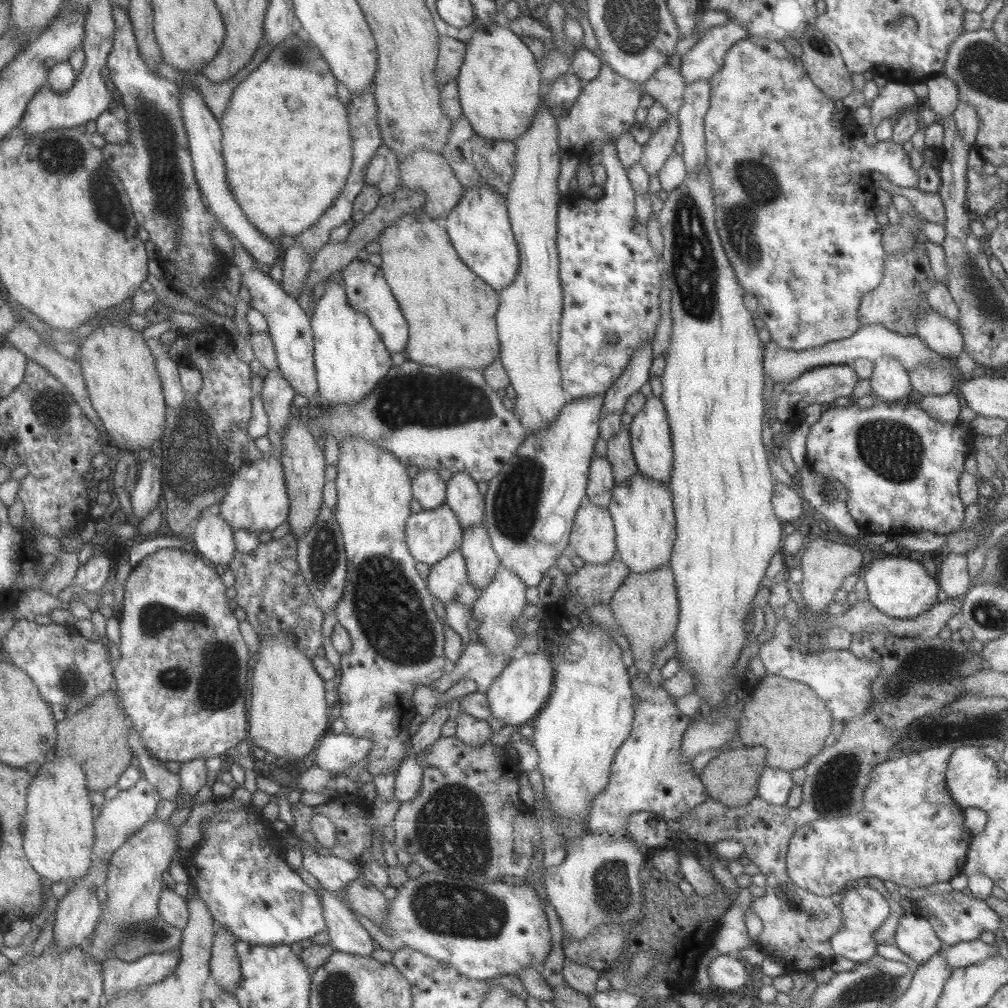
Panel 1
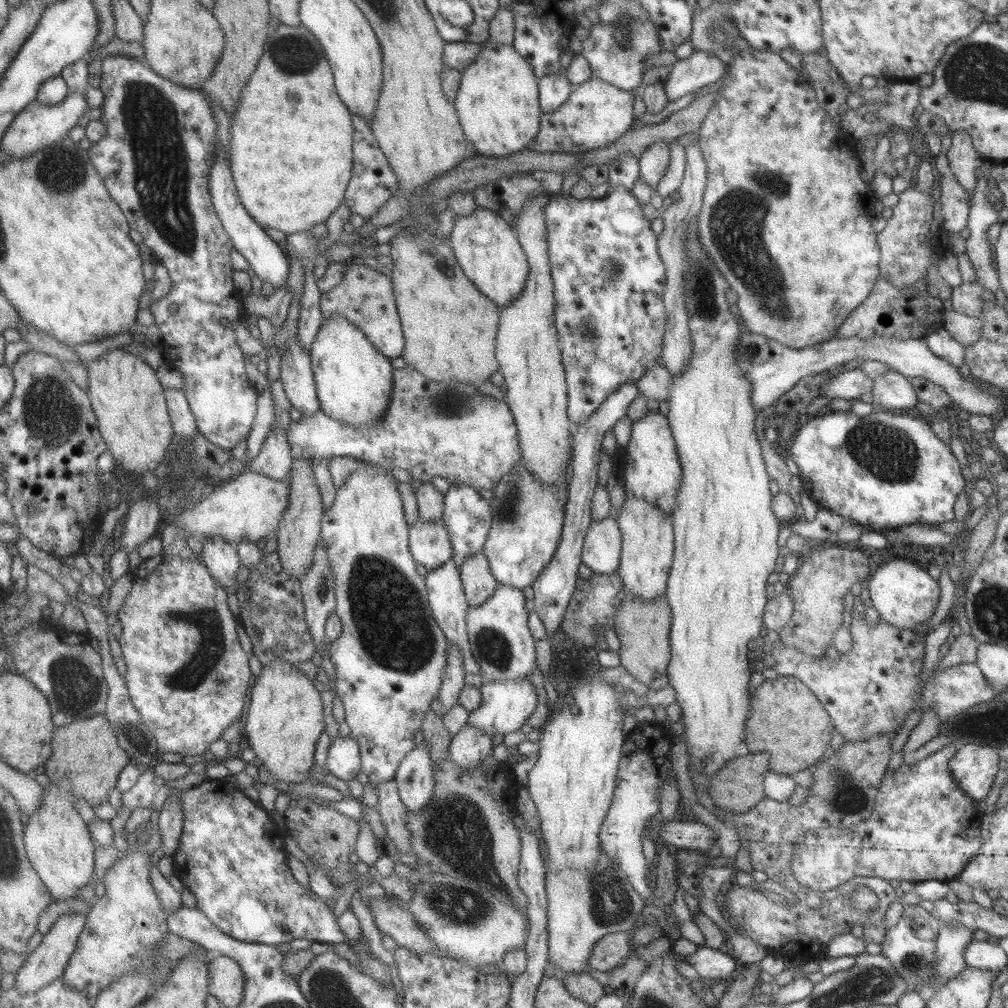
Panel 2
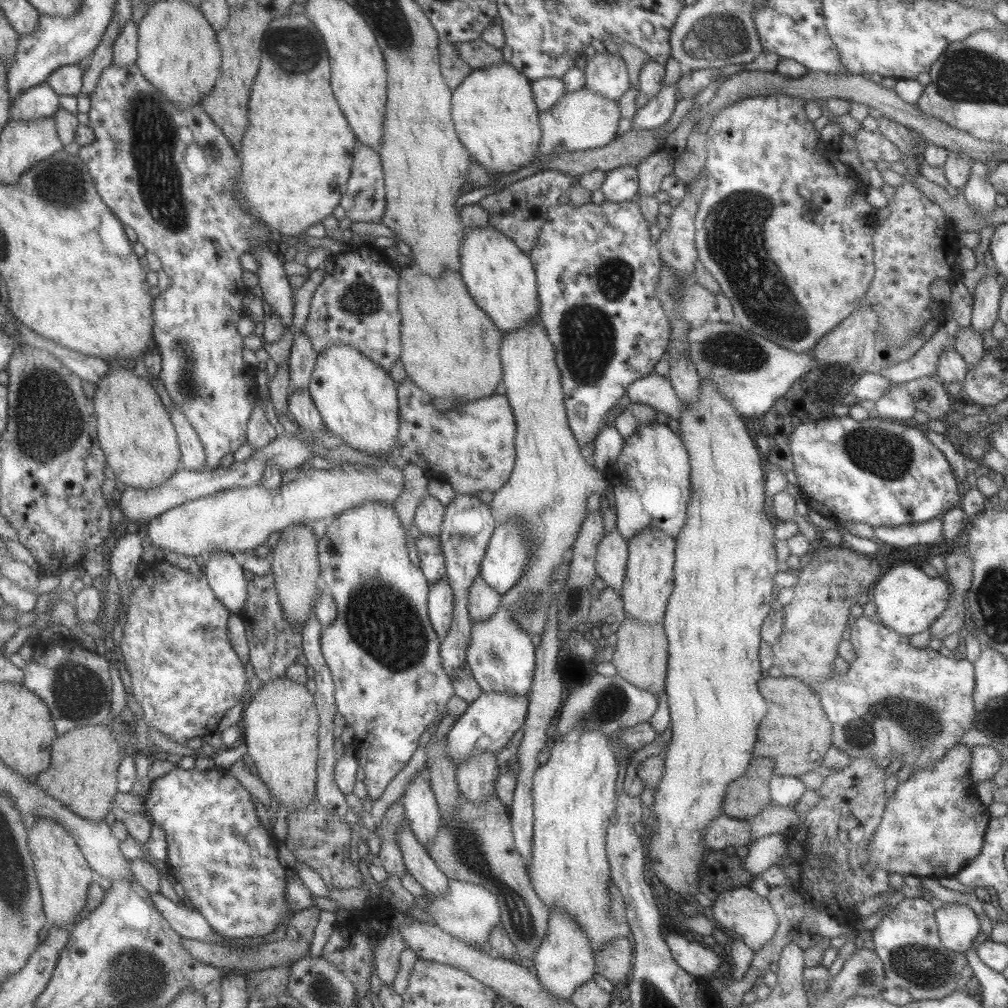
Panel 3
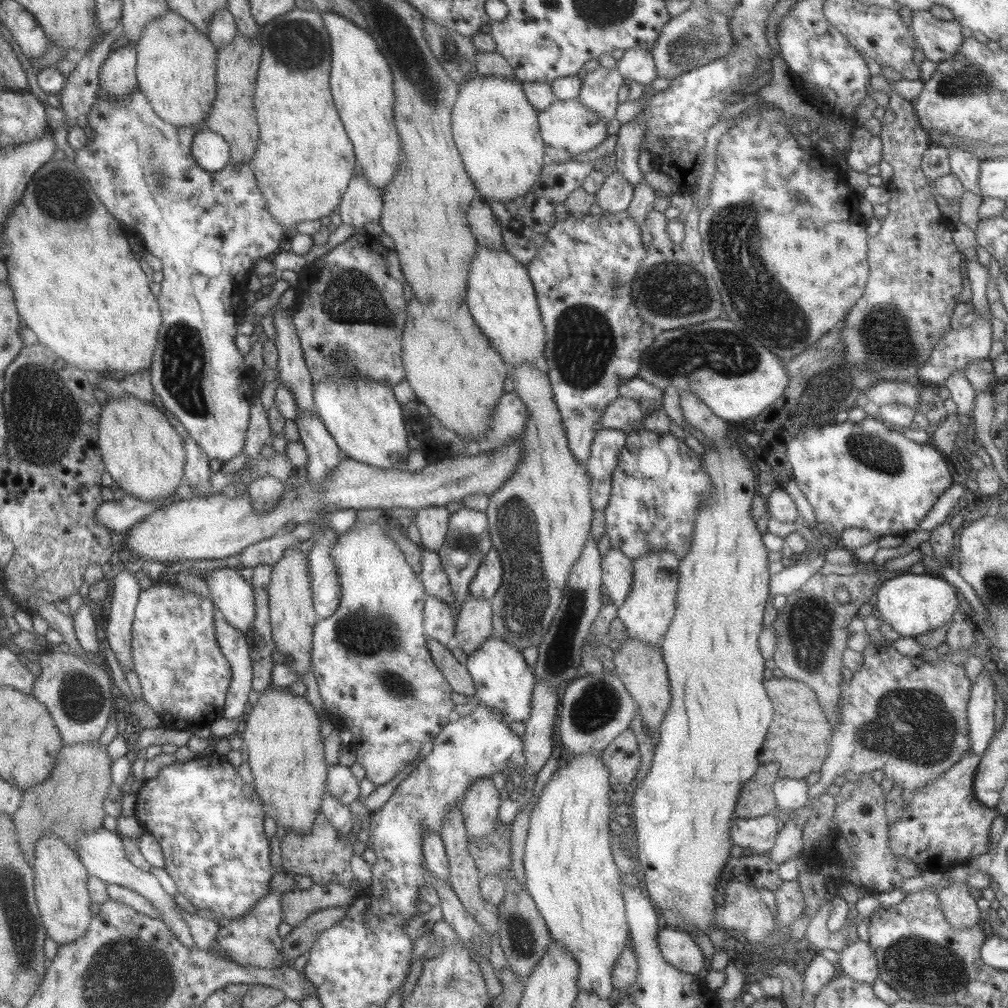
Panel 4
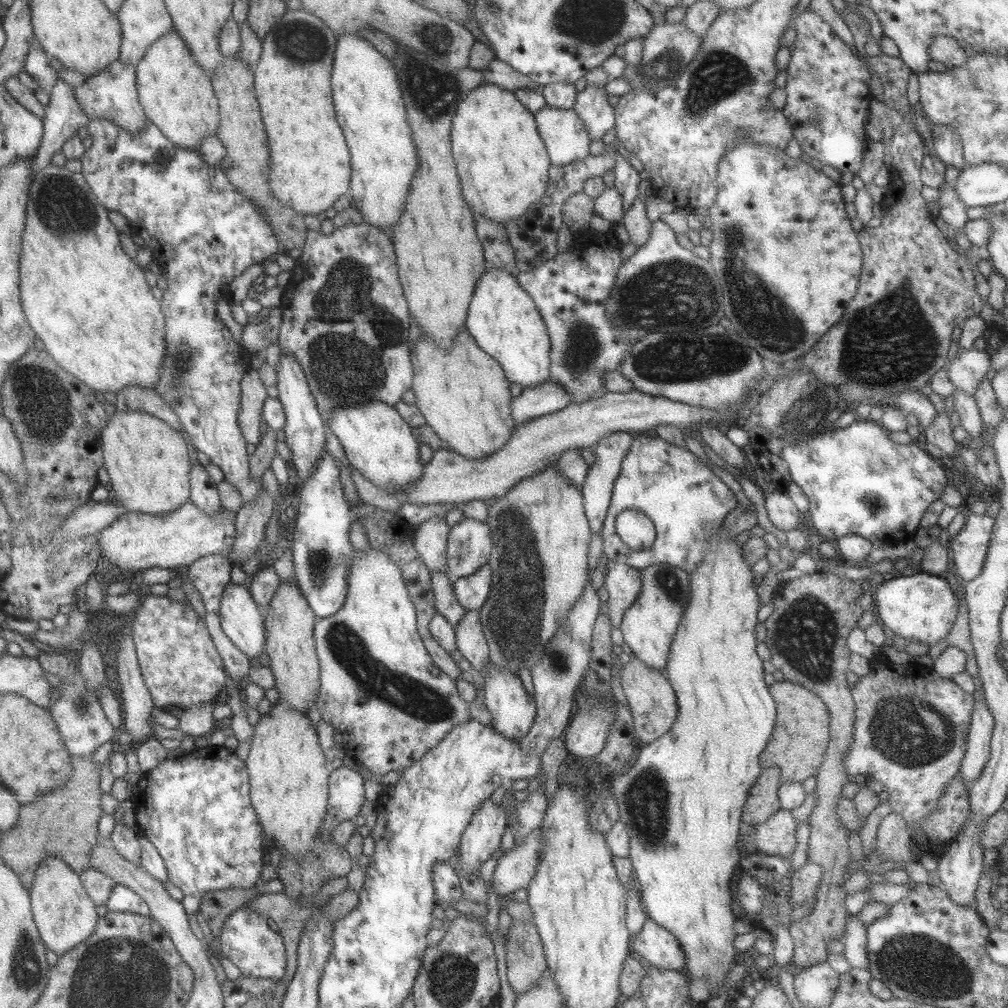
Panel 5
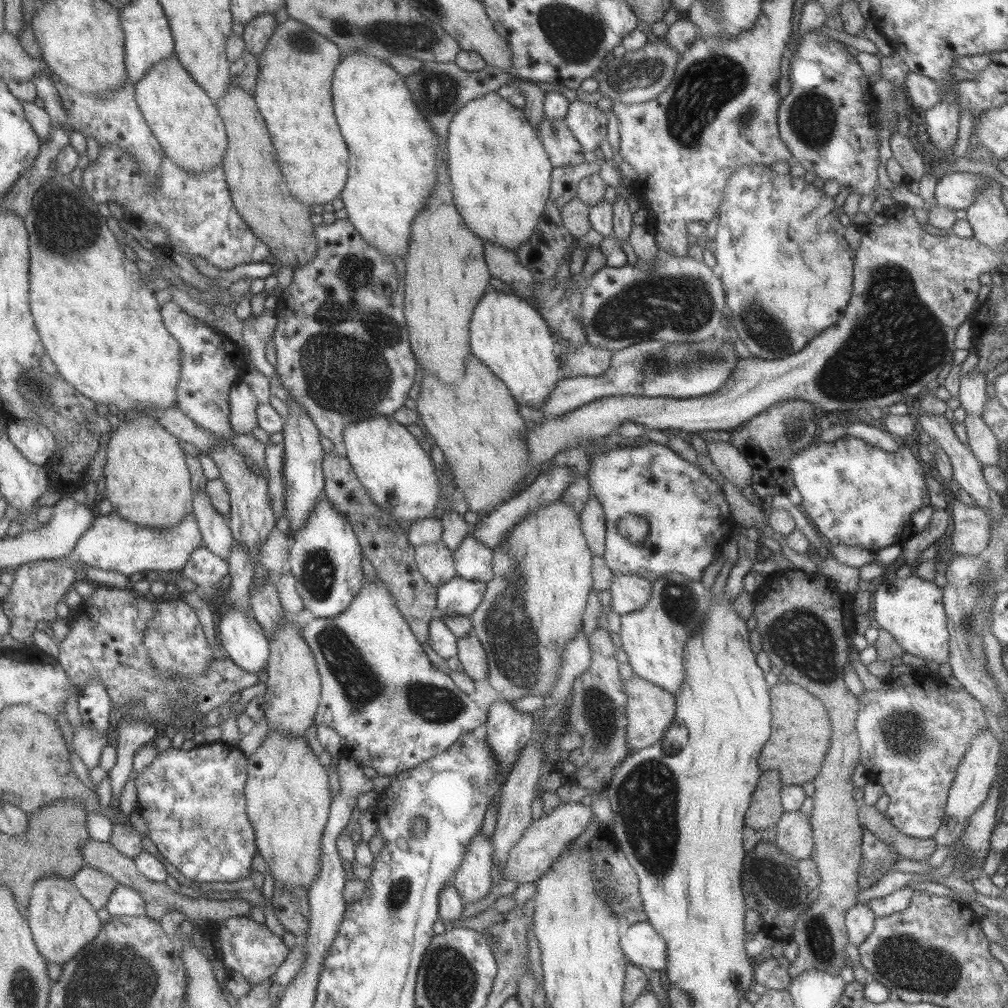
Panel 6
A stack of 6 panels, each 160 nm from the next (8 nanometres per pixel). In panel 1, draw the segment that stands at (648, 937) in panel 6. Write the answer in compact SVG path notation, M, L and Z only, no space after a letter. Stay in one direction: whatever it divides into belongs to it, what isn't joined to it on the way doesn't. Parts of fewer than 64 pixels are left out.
M719 954L706 966L710 984L732 991L743 988L747 982L747 973L741 962L732 954Z

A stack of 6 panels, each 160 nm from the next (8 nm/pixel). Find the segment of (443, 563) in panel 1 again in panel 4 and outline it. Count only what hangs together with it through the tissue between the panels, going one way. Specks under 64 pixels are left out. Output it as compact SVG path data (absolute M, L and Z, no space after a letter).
M427 595L422 615L424 636L432 638L442 645L447 644L449 638L454 635L454 618L451 608L444 602Z

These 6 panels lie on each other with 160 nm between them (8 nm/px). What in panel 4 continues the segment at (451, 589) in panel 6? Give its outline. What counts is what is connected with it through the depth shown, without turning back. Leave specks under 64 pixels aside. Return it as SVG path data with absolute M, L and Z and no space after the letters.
M494 548L483 557L479 568L468 584L468 594L472 598L490 600L497 590L500 579L500 560Z

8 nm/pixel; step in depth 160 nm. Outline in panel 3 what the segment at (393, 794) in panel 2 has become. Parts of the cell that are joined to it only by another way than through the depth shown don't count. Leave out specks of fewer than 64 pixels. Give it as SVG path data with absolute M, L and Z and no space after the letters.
M406 820L400 822L396 835L406 872L424 888L428 897L447 895L448 879L436 868L435 862L415 838Z

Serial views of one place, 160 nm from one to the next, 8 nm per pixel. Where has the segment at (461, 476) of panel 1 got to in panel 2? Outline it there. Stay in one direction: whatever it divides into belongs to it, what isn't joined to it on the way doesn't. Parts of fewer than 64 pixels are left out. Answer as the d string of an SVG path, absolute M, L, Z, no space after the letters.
M453 484L445 492L442 520L445 523L445 531L447 531L452 550L450 559L459 570L470 554L475 554L484 547L485 538L491 525L491 516L490 504L474 488L464 484Z

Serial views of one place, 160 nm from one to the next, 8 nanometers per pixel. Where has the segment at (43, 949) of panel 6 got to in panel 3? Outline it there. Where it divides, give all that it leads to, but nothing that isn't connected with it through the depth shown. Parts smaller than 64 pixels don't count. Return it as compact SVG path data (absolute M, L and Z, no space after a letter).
M39 817L27 826L27 829L26 843L30 850L36 882L41 893L43 915L45 915L48 928L72 924L77 914L85 908L86 895L96 875L89 869L73 837L67 834L63 826Z

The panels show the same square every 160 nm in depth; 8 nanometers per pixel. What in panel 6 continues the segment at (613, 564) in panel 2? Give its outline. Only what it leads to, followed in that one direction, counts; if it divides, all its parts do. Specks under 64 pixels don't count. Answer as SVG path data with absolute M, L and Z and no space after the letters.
M613 574L610 591L609 606L617 614L641 610L649 600L652 582L635 574Z

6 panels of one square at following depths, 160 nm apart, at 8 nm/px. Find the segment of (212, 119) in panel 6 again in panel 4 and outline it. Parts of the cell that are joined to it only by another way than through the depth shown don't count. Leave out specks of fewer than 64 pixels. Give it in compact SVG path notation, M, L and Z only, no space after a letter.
M168 10L143 29L134 48L136 88L148 100L153 112L171 126L204 124L216 95L217 52L209 38Z

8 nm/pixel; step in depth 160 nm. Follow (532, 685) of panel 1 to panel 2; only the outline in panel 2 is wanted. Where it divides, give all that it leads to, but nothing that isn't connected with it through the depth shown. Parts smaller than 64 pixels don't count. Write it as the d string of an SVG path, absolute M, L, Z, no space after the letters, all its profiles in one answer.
M529 677L482 683L479 687L481 704L468 712L465 725L476 728L491 737L495 734L505 735L508 732L519 730L519 727L526 722L529 714L533 712L537 702L537 695L528 680Z

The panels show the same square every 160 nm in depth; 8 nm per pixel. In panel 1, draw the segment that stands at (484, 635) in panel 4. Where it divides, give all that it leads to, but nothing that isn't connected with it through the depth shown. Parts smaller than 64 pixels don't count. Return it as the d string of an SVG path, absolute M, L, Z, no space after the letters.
M484 522L463 531L459 548L465 561L468 583L479 593L493 580L500 566L497 555L491 548Z

